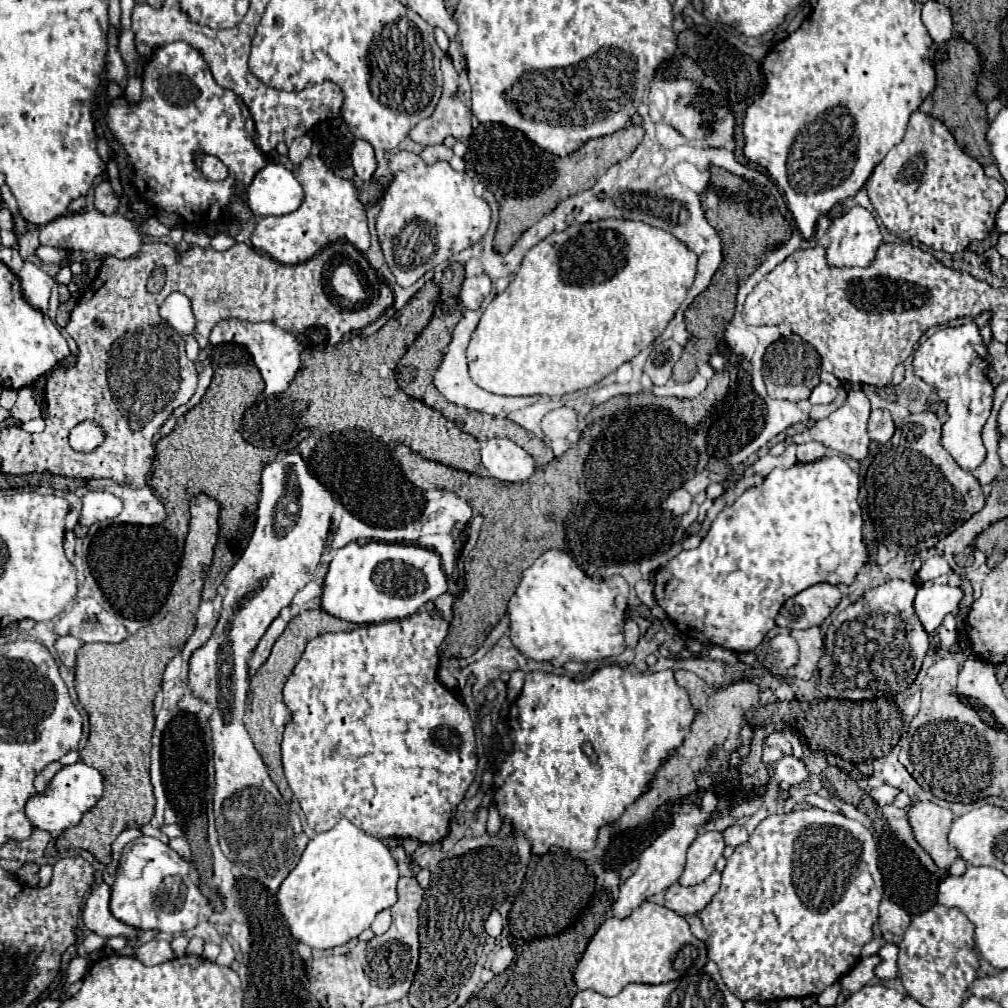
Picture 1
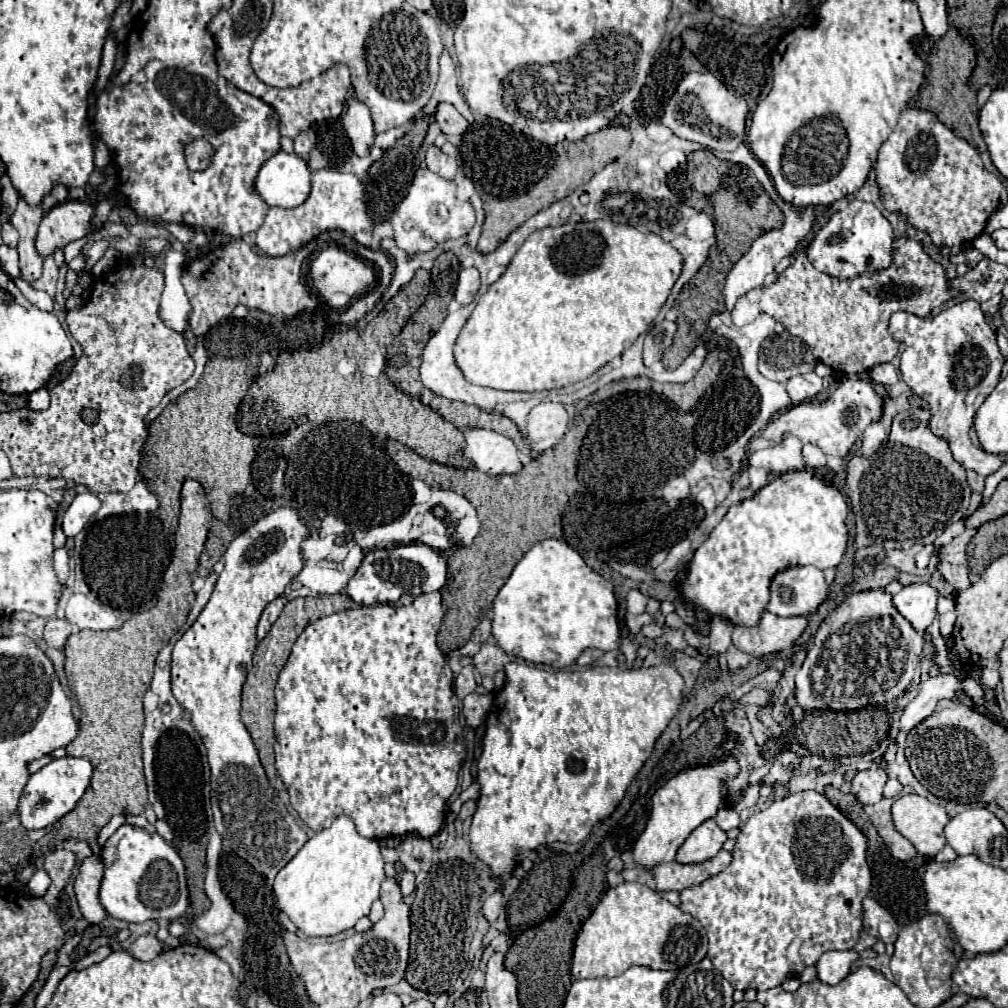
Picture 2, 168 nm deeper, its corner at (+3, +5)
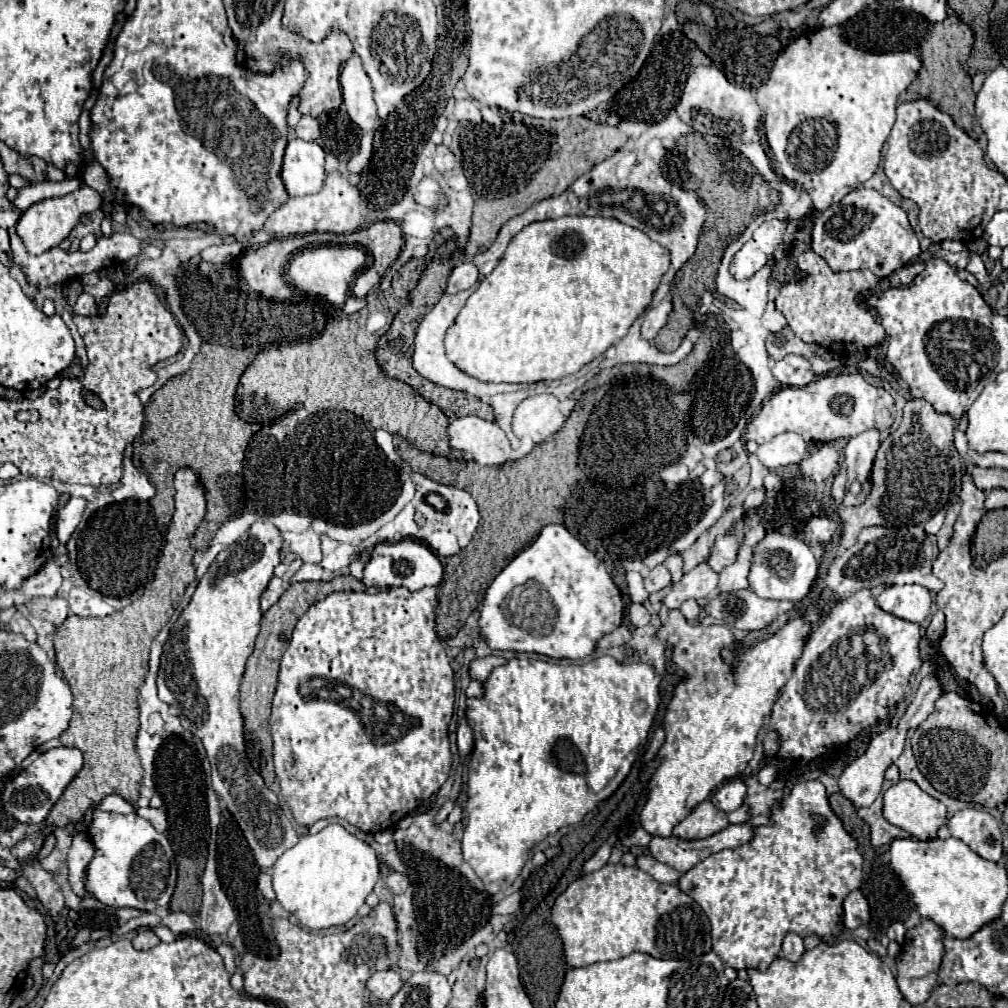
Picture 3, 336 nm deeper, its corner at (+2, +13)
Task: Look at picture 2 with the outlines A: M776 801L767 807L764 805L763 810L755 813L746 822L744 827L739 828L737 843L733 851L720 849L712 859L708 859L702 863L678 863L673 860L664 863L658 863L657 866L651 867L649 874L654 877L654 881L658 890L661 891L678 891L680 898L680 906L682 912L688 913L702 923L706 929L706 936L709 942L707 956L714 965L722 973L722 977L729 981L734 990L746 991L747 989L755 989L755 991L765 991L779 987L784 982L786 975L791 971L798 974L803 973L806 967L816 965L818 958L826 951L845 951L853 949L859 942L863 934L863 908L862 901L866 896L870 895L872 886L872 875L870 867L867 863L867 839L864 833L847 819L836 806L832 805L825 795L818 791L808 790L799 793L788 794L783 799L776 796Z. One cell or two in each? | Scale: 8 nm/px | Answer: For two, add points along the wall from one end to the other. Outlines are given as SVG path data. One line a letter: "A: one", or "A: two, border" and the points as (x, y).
A: two, border (733, 851), (731, 860), (722, 870), (705, 878), (698, 884), (693, 884), (678, 891)

